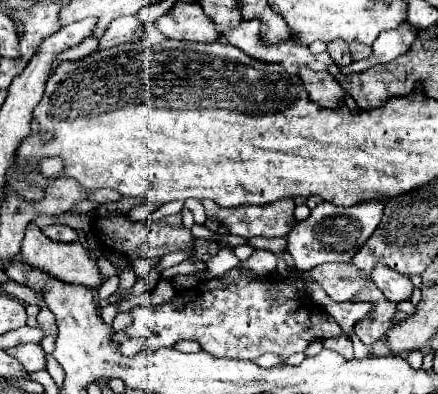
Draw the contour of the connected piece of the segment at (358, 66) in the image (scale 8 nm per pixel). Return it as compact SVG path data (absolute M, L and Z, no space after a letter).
M405 22L401 24L401 28L393 28L393 30L385 30L379 34L375 44L373 44L373 54L367 58L367 60L361 60L361 62L353 62L345 68L341 68L343 74L351 74L351 72L363 72L365 68L369 66L375 66L375 64L385 64L385 62L391 62L395 60L397 56L401 56L409 44L413 42L417 30Z

